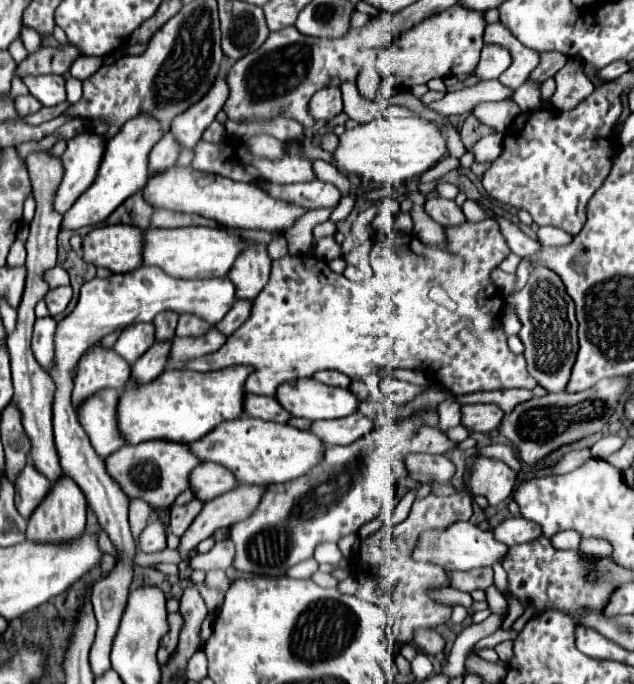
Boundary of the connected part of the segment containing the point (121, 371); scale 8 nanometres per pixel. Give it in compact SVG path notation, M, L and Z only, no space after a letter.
M94 348L80 360L80 370L72 390L74 410L78 412L88 398L102 392L104 388L124 388L128 380L128 362L122 362L122 358L118 358L118 354L114 354L112 350Z

